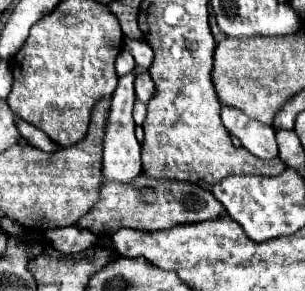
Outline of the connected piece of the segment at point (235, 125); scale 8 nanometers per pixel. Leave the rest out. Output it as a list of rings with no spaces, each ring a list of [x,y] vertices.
[[[222,107],[222,123],[228,129],[230,135],[236,135],[244,149],[248,149],[252,155],[260,159],[274,159],[278,157],[274,129],[270,125],[264,125],[256,119],[250,119],[244,111]]]

